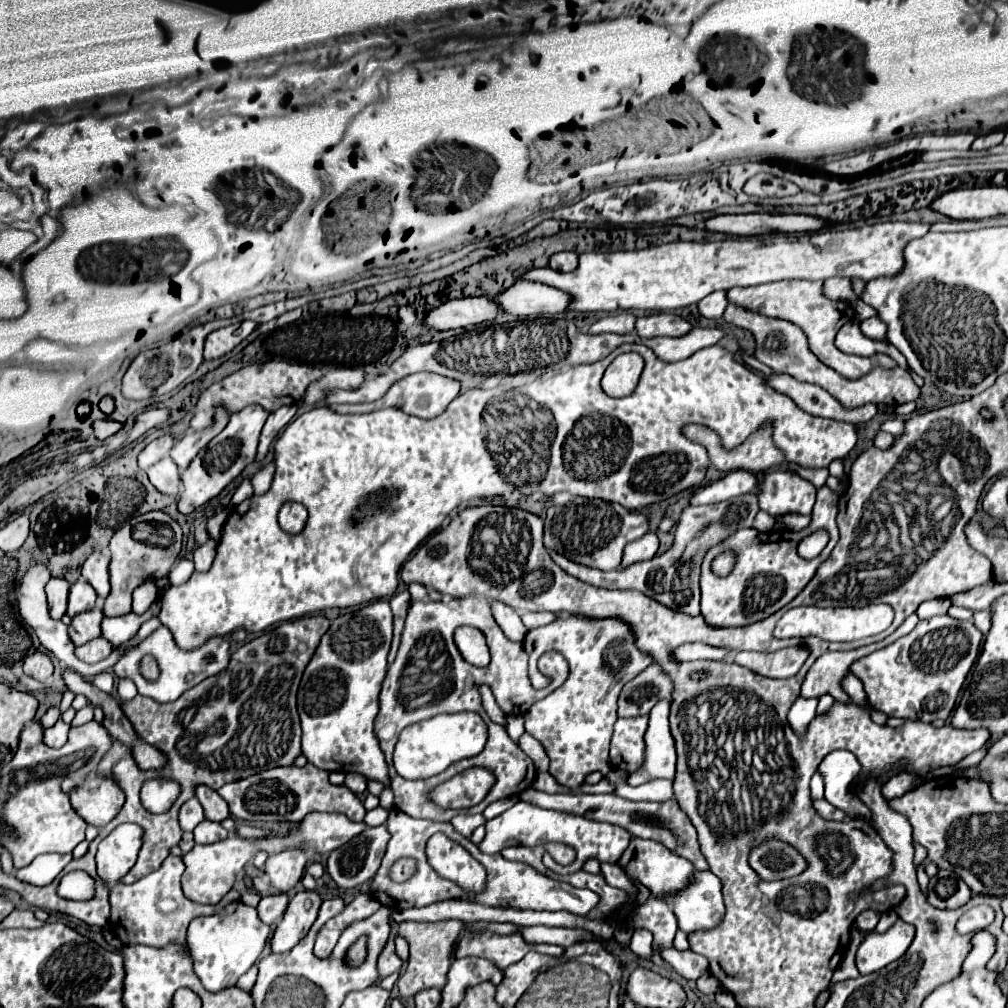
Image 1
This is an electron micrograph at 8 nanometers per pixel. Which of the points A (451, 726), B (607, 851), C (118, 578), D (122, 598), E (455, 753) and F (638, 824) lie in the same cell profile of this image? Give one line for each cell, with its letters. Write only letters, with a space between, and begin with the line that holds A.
A E
B
C D
F

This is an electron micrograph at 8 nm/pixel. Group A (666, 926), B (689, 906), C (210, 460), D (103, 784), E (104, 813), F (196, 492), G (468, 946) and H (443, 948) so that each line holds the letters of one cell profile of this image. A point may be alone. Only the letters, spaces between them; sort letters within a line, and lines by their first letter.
A
B
C F
D E
G
H

